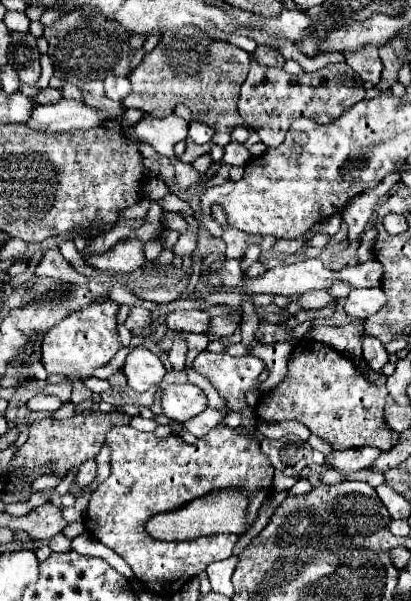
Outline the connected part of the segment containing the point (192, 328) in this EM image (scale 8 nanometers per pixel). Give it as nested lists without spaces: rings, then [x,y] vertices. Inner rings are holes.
[[[204,310],[170,312],[166,318],[166,326],[170,330],[188,330],[188,332],[196,332],[196,334],[206,334],[208,312],[204,312]]]

